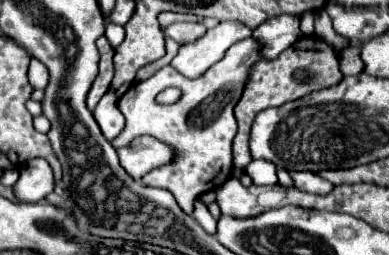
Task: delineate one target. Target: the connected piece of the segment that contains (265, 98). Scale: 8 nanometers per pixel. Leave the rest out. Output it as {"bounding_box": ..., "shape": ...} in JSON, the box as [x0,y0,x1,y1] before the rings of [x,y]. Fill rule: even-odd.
{"bounding_box":[232,36,342,170],"shape":[[[304,36],[300,38],[294,46],[290,46],[288,50],[284,50],[276,60],[258,60],[250,72],[248,72],[248,80],[242,92],[240,102],[234,108],[234,116],[238,120],[238,134],[234,137],[232,144],[233,166],[244,170],[244,168],[252,161],[249,150],[250,128],[254,122],[254,116],[266,108],[272,106],[282,106],[286,102],[298,100],[304,94],[312,92],[312,90],[320,90],[320,88],[328,88],[336,82],[342,80],[342,72],[338,68],[338,54],[334,48],[330,48],[322,38],[316,40],[316,36]],[[306,68],[308,70],[308,80],[306,82],[298,82],[294,78],[294,74]]]}

